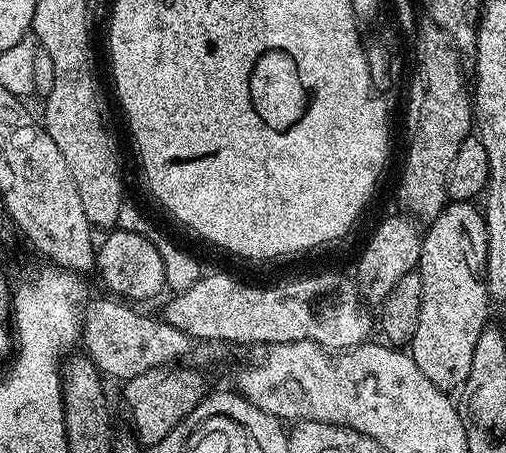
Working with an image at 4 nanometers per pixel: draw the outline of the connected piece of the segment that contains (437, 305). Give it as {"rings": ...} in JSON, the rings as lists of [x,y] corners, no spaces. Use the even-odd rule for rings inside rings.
{"rings":[[[456,200],[448,203],[436,220],[422,233],[418,274],[421,278],[421,318],[409,351],[421,374],[444,390],[463,385],[473,362],[477,338],[488,327],[487,300],[487,221],[474,203]]]}

